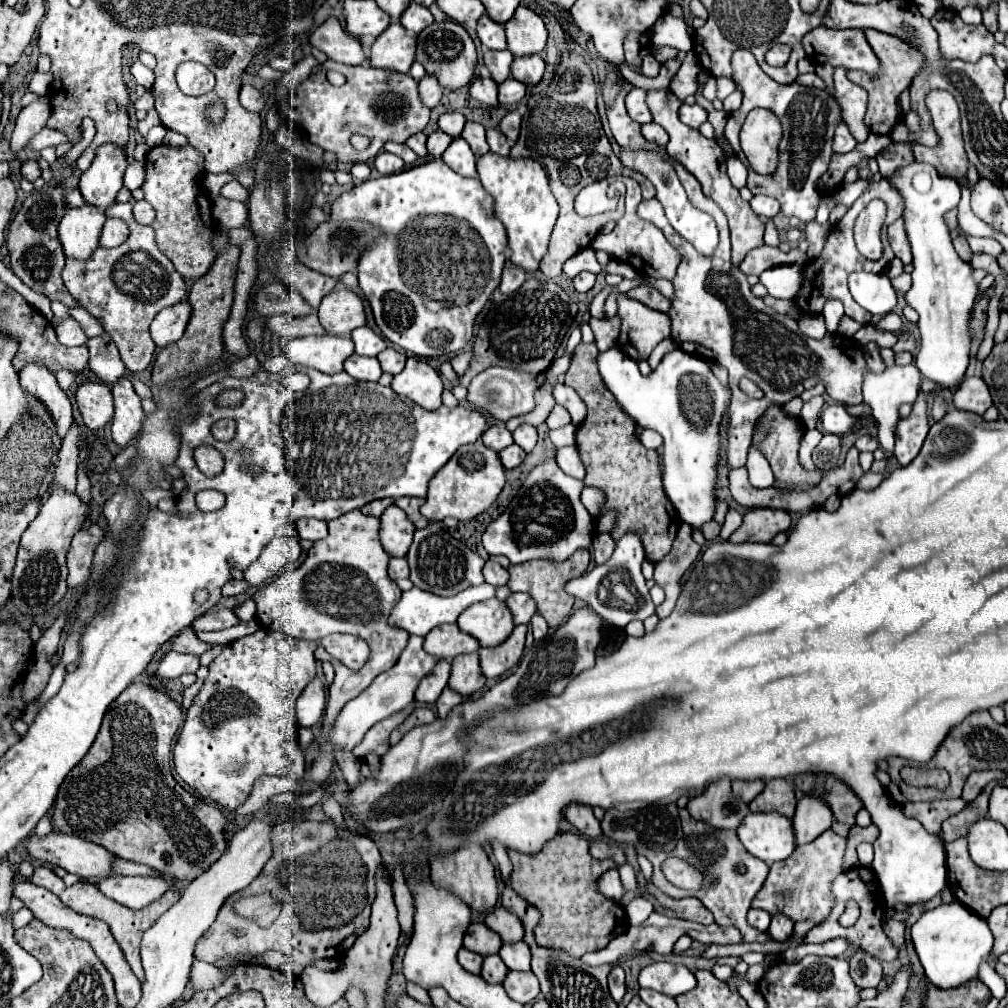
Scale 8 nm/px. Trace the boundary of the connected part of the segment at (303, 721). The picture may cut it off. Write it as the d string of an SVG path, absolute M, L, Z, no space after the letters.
M315 677L297 699L297 723L301 727L313 727L317 721L321 721L325 701L325 681Z

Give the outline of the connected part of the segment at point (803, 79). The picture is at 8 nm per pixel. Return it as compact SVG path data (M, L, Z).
M805 73L805 75L799 75L797 81L801 85L807 85L807 87L819 87L819 89L825 89L825 81L817 75L817 73Z

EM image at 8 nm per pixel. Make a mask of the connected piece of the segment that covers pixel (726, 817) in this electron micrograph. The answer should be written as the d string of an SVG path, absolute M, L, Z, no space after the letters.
M721 777L701 795L691 797L687 803L687 811L691 813L691 817L707 821L715 827L737 829L749 813L749 807L741 797L733 793L731 781L727 777Z

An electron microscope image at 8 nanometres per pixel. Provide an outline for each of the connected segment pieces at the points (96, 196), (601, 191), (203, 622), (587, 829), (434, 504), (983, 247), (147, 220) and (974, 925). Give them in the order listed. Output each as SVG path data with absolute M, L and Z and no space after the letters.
M101 145L95 153L95 159L87 171L83 171L79 181L79 191L89 205L105 211L115 203L119 189L123 187L123 173L127 169L125 147L119 145Z
M597 181L597 183L585 187L575 199L575 211L579 215L601 214L614 210L616 206L617 200L607 197L607 185L603 181Z
M211 609L209 613L197 617L191 623L191 627L195 631L219 631L219 629L233 627L235 623L239 623L239 619L233 613L233 609Z
M569 803L565 809L565 819L577 829L581 831L585 837L589 839L597 839L601 837L601 825L593 815L593 809L589 805L581 805L581 803Z
M481 441L463 445L463 449L459 449L459 453L455 453L455 457L451 457L451 461L447 461L447 465L443 465L443 469L435 473L435 477L431 477L421 513L429 521L443 521L445 517L469 521L491 507L491 503L501 493L503 485L505 467L501 465L499 455L493 449L485 447Z
M967 237L967 241L969 241L969 245L971 245L973 253L989 253L989 255L997 257L997 255L1003 251L1003 247L1001 247L1001 245L999 245L995 239L979 239L979 237Z
M137 201L133 205L133 215L135 215L135 221L141 225L151 225L155 221L155 209L147 201Z
M961 903L925 911L911 927L911 939L925 969L925 977L939 989L955 989L971 979L977 979L981 963L989 959L993 949L993 933L987 921L971 913Z

